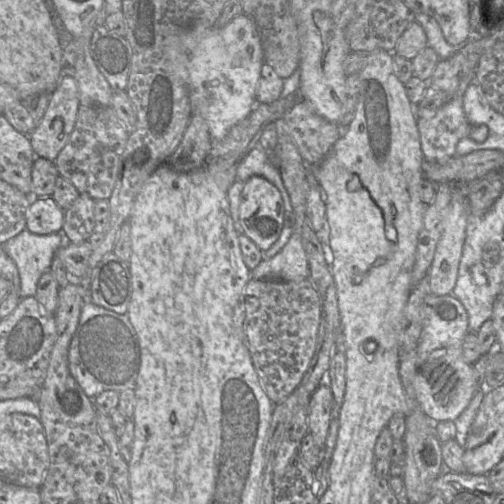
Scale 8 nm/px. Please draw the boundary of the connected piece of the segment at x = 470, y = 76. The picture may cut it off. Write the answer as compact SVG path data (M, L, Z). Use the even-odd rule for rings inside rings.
M469 54L463 65L461 79L457 91L430 118L418 118L417 127L424 160L429 162L445 162L456 155L457 143L465 137L475 142L484 142L488 137L488 127L485 125L472 126L469 124L463 109L463 96L467 87L476 83L476 69L481 55Z

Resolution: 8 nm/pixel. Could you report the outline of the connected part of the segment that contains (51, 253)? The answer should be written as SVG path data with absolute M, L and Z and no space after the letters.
M25 228L1 245L17 266L21 298L35 297L40 277L50 270L56 251L67 244L61 233L39 235Z

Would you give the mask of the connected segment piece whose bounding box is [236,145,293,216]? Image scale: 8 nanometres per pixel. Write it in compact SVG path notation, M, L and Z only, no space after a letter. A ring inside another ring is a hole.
M261 145L253 148L240 162L236 170L236 180L244 183L253 175L264 177L279 189L284 202L284 215L290 216L293 207L280 170L271 163L268 152Z

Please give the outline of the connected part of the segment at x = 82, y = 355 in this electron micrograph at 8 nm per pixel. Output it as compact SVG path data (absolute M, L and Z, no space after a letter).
M85 300L69 345L68 366L73 378L91 399L107 390L118 393L134 390L140 367L140 347L127 314L118 314Z

